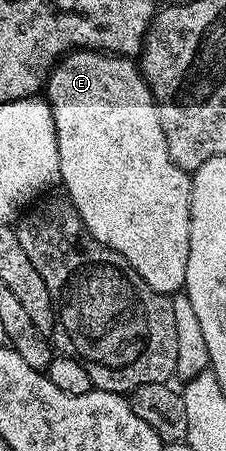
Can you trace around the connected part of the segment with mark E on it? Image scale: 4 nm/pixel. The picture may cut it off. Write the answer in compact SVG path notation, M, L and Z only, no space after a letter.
M93 49L72 51L47 74L45 100L51 106L60 152L59 181L67 188L66 196L77 207L93 239L124 257L153 291L178 294L187 284L191 173L169 159L159 106L143 78L142 69L130 57Z

